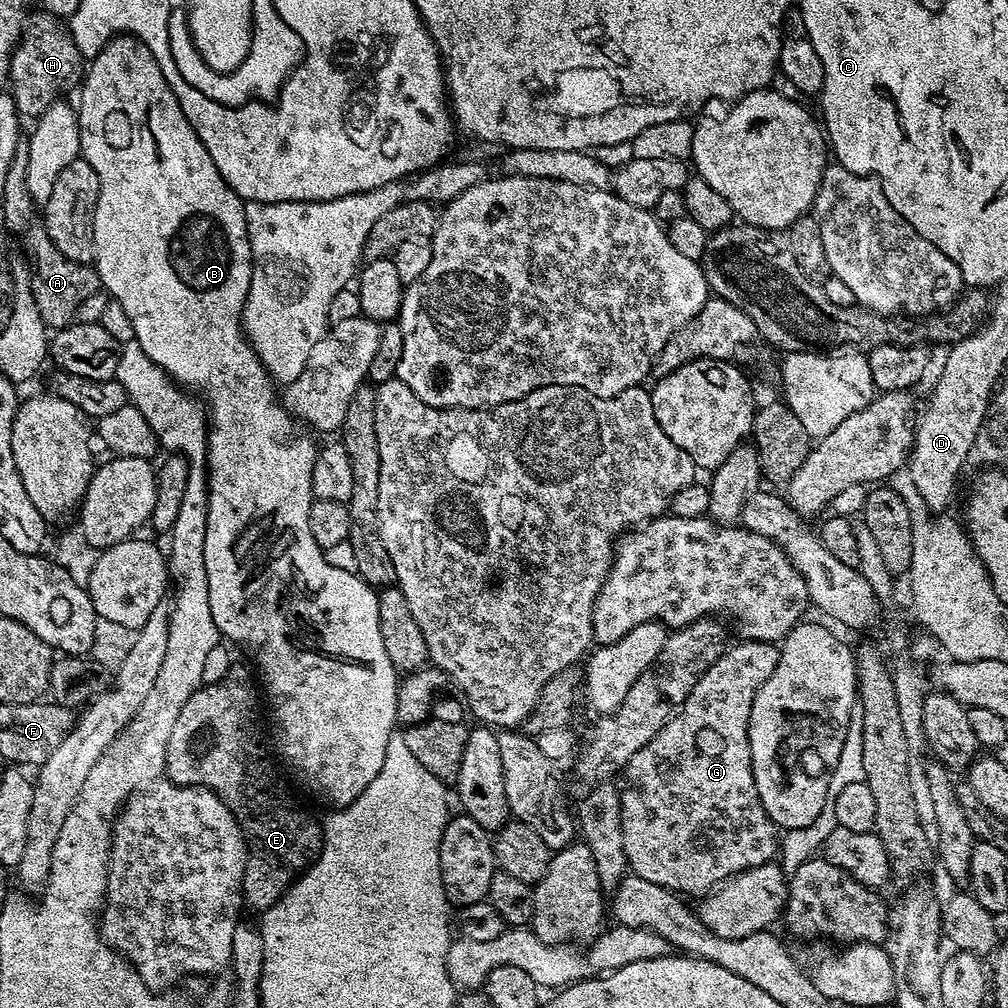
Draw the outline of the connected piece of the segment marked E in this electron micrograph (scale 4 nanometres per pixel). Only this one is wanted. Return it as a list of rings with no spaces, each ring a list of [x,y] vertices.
[[[233,666],[220,681],[196,689],[186,706],[182,706],[170,730],[164,766],[171,783],[210,789],[240,823],[240,828],[244,831],[244,842],[248,846],[248,861],[244,871],[244,903],[249,909],[257,908],[257,913],[263,914],[266,909],[274,907],[286,894],[293,880],[320,855],[324,846],[321,821],[316,821],[306,809],[299,808],[288,797],[287,790],[276,777],[276,768],[264,749],[263,738],[260,737],[260,708],[256,705],[256,688],[246,669]]]

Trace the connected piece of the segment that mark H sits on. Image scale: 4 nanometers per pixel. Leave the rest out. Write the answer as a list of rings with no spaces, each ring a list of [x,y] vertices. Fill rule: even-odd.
[[[36,10],[24,21],[24,31],[20,33],[20,41],[16,44],[16,49],[12,52],[12,61],[8,71],[8,82],[10,85],[10,95],[14,98],[16,109],[21,117],[39,118],[51,104],[57,103],[61,99],[63,92],[68,92],[81,83],[86,71],[86,61],[84,55],[78,50],[74,38],[68,32],[67,23],[61,17],[54,16],[45,10]]]

